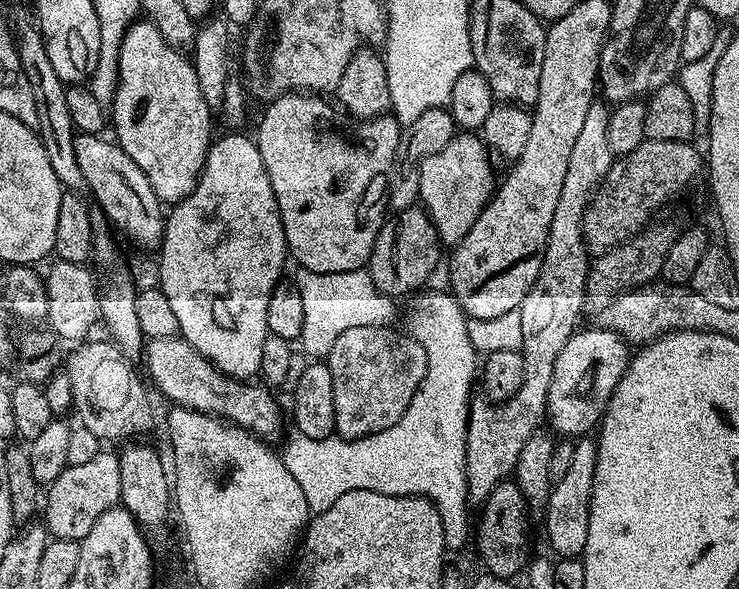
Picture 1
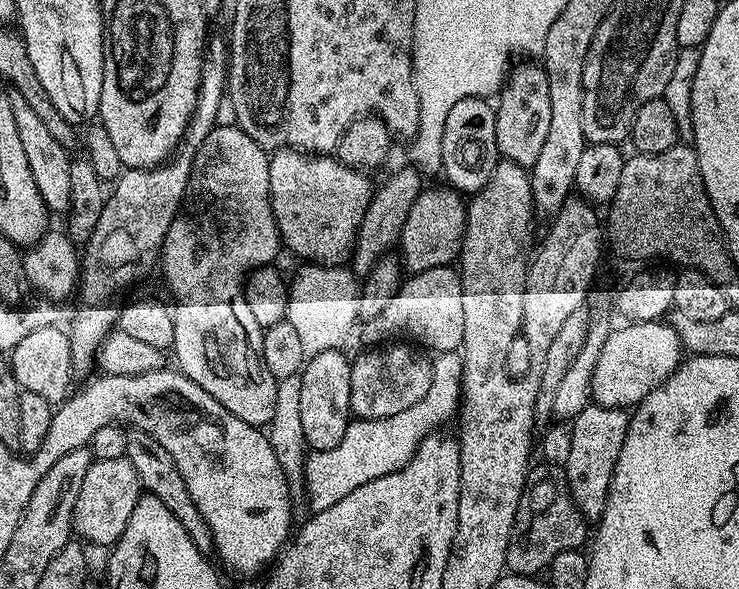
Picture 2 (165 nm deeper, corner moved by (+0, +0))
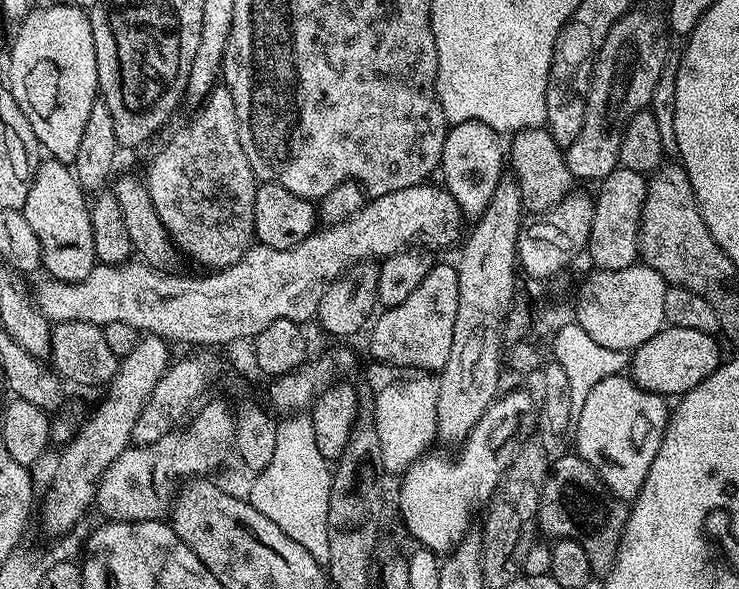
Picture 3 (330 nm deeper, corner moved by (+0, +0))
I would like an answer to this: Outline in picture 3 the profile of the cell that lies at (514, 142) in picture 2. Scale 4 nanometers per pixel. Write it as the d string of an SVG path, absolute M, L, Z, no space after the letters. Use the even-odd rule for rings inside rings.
M544 126L523 128L521 132L515 133L511 140L506 148L506 156L510 161L511 175L522 194L525 209L529 213L551 212L553 208L564 202L574 188L574 177L570 174L568 163L564 160L564 152L556 145L554 138Z

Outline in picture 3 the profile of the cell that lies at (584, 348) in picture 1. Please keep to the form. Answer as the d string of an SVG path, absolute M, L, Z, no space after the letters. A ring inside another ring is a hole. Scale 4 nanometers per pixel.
M665 326L631 353L630 379L647 392L657 392L665 398L679 398L685 392L694 390L698 382L720 367L722 357L716 339L710 332Z

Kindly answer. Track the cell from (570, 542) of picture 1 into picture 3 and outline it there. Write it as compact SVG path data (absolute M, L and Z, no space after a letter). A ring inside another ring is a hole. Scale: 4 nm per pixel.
M627 375L602 378L602 382L586 394L582 410L575 413L575 455L591 466L612 495L631 502L642 490L646 474L650 474L650 462L654 462L654 454L658 454L658 446L662 446L669 415L670 404L665 397L642 390Z

